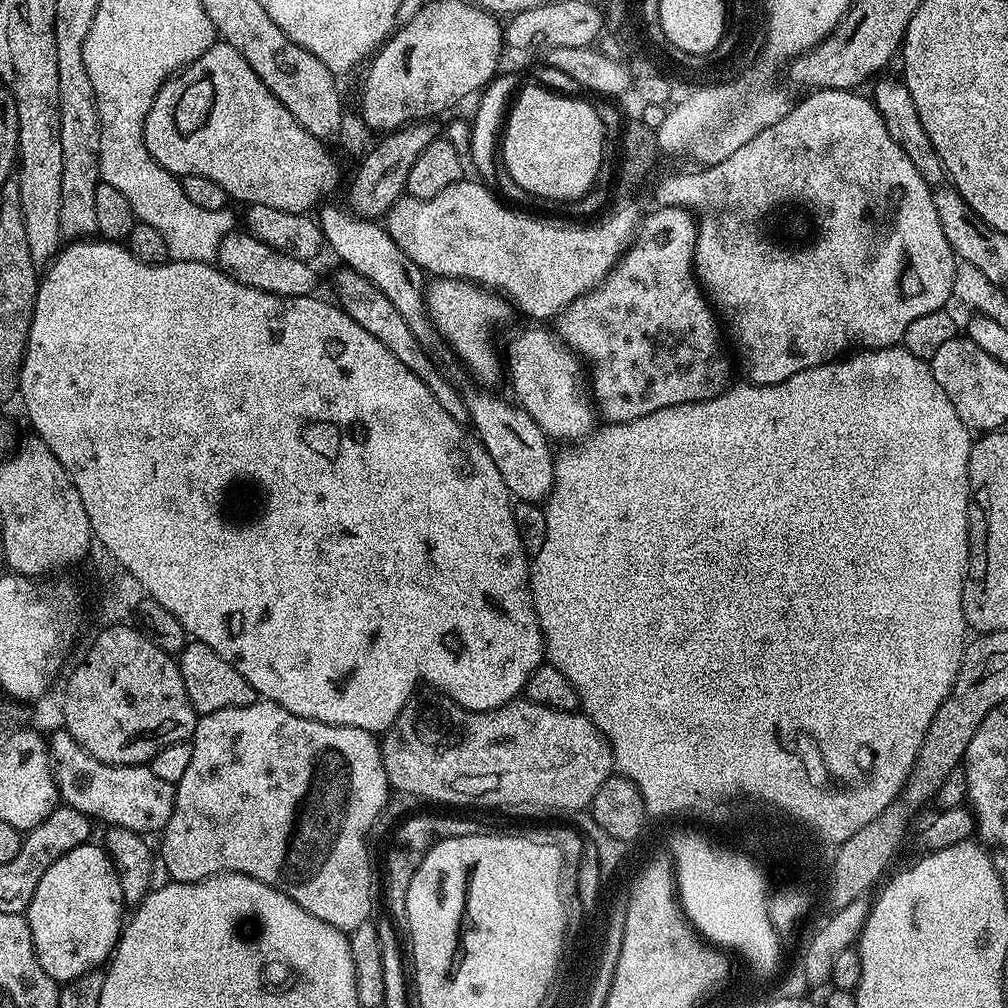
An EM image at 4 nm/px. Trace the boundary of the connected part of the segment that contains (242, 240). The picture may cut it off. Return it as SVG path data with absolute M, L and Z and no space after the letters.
M248 230L240 231L232 231L222 242L218 257L220 271L254 290L262 290L275 296L307 296L315 289L312 288L316 284L312 277L313 265L309 261L299 260L289 252L272 248Z

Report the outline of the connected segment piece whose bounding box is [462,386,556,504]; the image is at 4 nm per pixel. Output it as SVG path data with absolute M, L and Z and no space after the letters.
M471 386L463 389L463 397L469 408L471 425L484 449L494 458L494 466L498 466L498 474L502 474L502 482L506 482L508 491L517 501L529 500L531 504L547 501L554 484L554 448L550 437L544 433L526 414L526 410L511 399L503 400L495 396L495 391L484 386Z

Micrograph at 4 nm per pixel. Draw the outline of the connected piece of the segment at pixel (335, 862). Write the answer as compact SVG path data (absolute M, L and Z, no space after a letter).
M258 698L250 706L214 710L210 714L200 716L192 732L190 743L192 745L190 766L174 786L176 809L174 814L170 814L170 822L162 833L164 841L160 844L160 852L158 848L158 858L166 862L169 881L185 884L205 880L218 872L237 872L246 874L250 878L258 878L258 882L266 882L274 886L282 894L298 902L302 910L314 914L314 918L322 918L322 922L342 930L345 934L350 934L358 926L369 923L371 916L368 915L372 912L373 861L367 854L366 838L371 823L378 818L390 795L390 785L380 753L380 740L373 733L361 728L302 718L298 714L290 714L290 710L278 706L272 700Z

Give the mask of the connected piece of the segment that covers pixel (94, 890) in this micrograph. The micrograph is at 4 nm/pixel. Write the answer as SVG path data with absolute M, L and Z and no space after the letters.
M89 842L70 850L70 854L62 854L46 874L42 874L42 882L38 882L38 890L34 890L34 898L30 898L30 906L26 919L30 926L30 934L34 942L34 950L42 970L50 974L57 982L67 982L99 969L116 950L121 931L126 923L126 905L123 900L122 887L119 886L121 873L114 865L107 851L96 842Z

